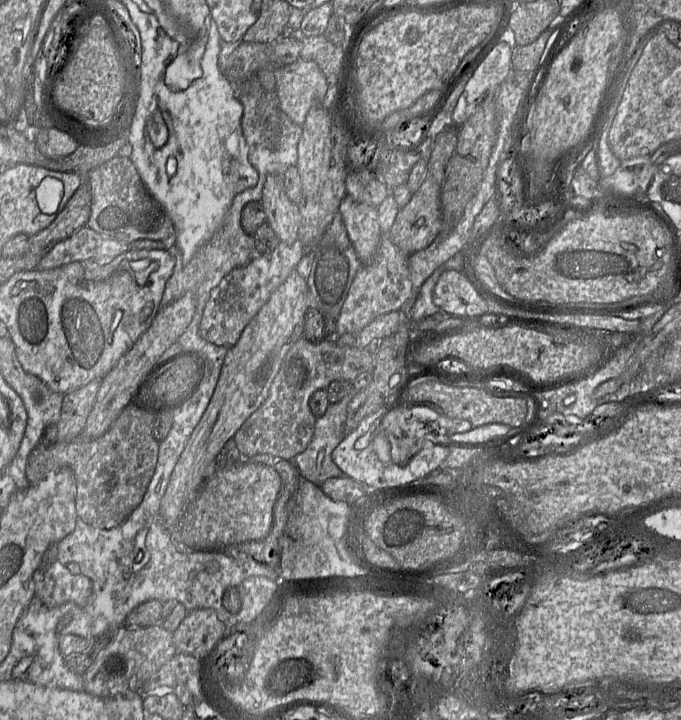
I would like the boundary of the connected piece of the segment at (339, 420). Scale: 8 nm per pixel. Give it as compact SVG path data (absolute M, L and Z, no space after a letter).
M352 395L330 403L326 412L315 421L313 437L308 447L293 458L300 476L317 486L327 479L348 477L333 461L334 449L346 436L347 407Z

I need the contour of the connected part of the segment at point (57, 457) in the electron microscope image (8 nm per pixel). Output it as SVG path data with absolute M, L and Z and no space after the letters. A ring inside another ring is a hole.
M132 403L127 405L111 427L96 439L78 438L70 442L56 442L53 446L37 446L27 460L26 477L30 485L36 485L49 473L60 468L70 468L76 481L75 506L79 519L90 526L110 529L122 524L139 506L154 475L159 442L154 436L155 416L137 409Z

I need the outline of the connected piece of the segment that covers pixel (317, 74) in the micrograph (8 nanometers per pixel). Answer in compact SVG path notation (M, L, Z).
M300 60L274 71L276 94L282 113L295 124L303 126L309 109L316 101L323 101L329 84L319 65L314 61Z

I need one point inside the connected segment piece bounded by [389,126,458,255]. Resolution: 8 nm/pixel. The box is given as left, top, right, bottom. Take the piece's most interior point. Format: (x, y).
(417, 224)

